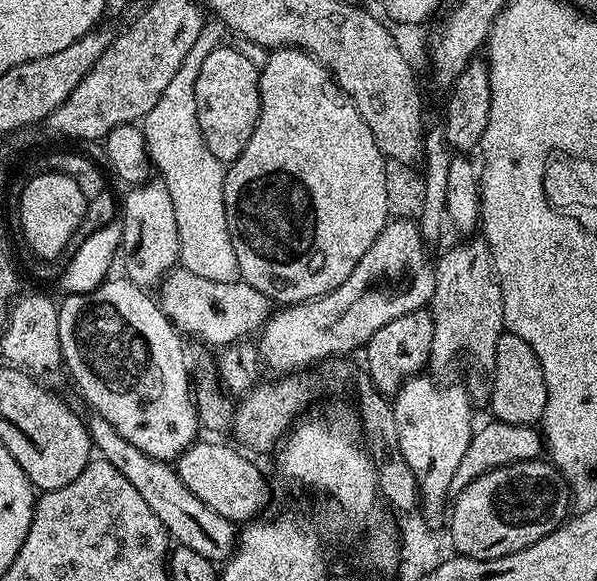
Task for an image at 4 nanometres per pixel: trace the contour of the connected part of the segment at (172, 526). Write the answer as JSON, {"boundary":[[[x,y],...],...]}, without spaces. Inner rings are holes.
{"boundary":[[[98,415],[89,416],[88,426],[93,450],[100,453],[101,458],[116,465],[117,471],[124,473],[124,477],[132,481],[140,497],[144,497],[148,509],[152,509],[152,513],[160,517],[171,540],[179,547],[187,547],[200,553],[200,557],[208,557],[208,561],[216,565],[225,564],[236,550],[235,524],[220,517],[216,509],[208,509],[208,505],[204,505],[204,501],[200,501],[200,497],[196,497],[196,493],[192,493],[192,489],[188,489],[188,485],[180,481],[177,470],[167,460],[140,453],[136,445],[124,441],[124,437],[120,437],[120,433],[116,433],[116,429],[112,429],[112,425]]]}

